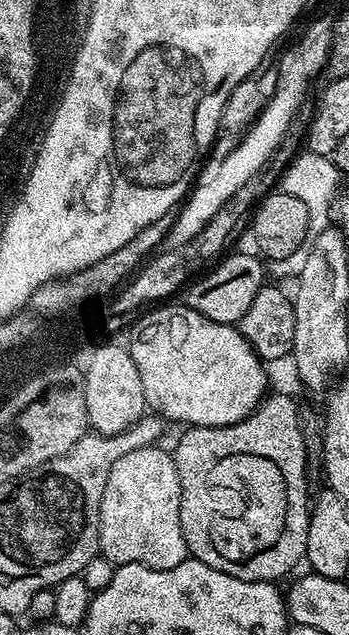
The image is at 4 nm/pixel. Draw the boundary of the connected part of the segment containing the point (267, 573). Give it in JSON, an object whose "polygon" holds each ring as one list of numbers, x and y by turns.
{"polygon":[[268,393,258,408,245,420,228,426,192,426,184,429,179,443,173,449,177,480,179,481,178,519,181,532,185,537,188,553,209,568,217,568,217,572,225,572,237,580,246,582,278,583,298,562,307,557,307,520,309,517,309,494,307,498,307,442,303,439,303,430,299,427,299,406,287,394]]}

